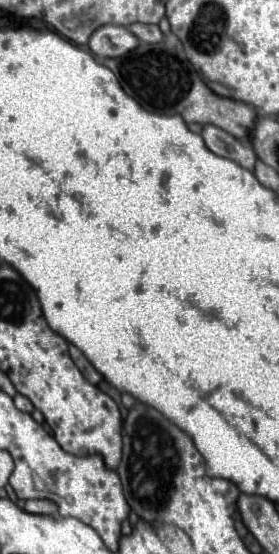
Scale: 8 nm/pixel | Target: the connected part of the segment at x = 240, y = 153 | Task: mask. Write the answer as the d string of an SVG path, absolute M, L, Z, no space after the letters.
M205 124L201 136L203 136L203 140L205 140L205 146L207 146L213 154L223 156L223 158L229 158L229 160L241 164L241 166L247 168L247 170L253 170L255 152L253 152L251 146L245 144L243 140L227 134L225 130L221 130L221 128L213 126L213 124Z

